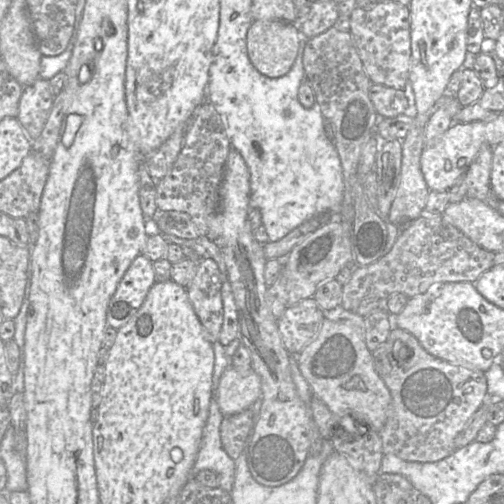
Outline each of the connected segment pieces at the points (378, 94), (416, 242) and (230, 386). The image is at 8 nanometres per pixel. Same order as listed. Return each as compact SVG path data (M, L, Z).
M371 83L369 96L378 118L395 118L408 108L404 90Z
M422 215L401 228L387 254L370 265L353 270L351 278L342 288L341 307L346 311L355 311L364 298L386 300L394 293L413 298L438 283L475 283L481 274L493 267L494 255L472 242L443 216Z
M229 365L223 372L218 389L217 403L224 416L238 414L262 398L261 380L253 370L243 376Z

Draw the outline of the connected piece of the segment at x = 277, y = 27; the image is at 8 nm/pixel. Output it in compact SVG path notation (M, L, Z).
M254 20L247 32L249 60L258 72L269 78L279 78L290 71L299 46L297 23Z

